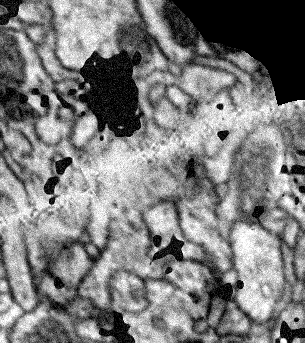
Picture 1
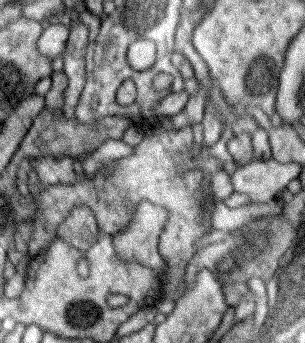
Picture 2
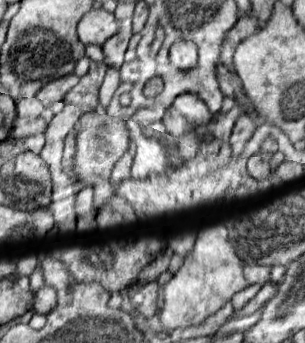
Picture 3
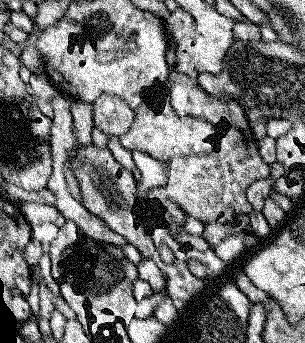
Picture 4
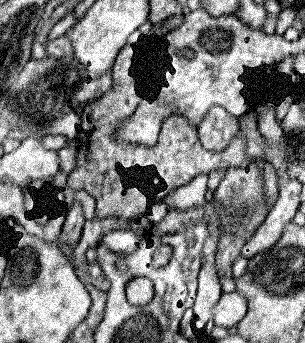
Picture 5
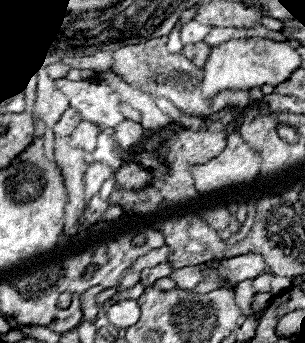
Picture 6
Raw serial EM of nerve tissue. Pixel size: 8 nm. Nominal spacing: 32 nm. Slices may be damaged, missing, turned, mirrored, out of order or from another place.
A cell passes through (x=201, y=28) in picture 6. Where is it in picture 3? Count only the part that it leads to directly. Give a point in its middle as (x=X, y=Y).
(x=239, y=302)

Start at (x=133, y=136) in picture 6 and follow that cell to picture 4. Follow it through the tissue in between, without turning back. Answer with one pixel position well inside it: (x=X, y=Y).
(x=267, y=146)

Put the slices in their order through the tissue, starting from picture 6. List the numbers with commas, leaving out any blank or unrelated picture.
6, 2, 1, 5, 3, 4

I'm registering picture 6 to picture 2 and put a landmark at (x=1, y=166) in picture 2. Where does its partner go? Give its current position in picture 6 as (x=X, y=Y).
(x=250, y=256)

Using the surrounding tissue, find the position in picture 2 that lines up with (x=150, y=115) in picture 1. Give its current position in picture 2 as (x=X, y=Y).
(x=227, y=137)

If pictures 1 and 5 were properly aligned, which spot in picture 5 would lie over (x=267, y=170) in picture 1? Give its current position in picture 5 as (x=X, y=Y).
(x=33, y=90)

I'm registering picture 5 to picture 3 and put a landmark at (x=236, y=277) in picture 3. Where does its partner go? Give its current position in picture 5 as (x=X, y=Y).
(x=75, y=38)

